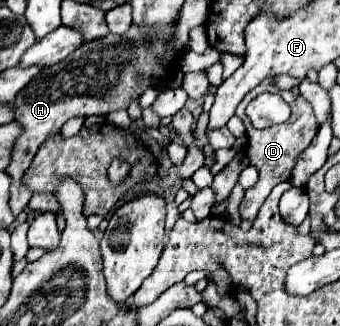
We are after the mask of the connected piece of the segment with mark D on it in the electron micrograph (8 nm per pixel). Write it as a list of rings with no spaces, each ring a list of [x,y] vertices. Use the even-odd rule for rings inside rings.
[[[273,77],[263,79],[255,89],[251,89],[251,91],[243,97],[243,101],[237,105],[235,115],[243,121],[243,125],[245,125],[245,129],[247,129],[247,149],[245,149],[245,155],[247,155],[247,159],[249,159],[249,165],[253,165],[253,167],[259,169],[259,181],[257,181],[251,189],[245,191],[245,199],[243,199],[243,203],[241,203],[241,207],[239,207],[241,217],[247,219],[247,221],[253,221],[253,219],[257,217],[257,213],[259,213],[259,207],[263,205],[263,201],[267,199],[267,195],[271,193],[271,187],[275,187],[277,183],[287,181],[287,179],[291,177],[291,169],[293,169],[297,157],[305,151],[305,147],[309,147],[309,143],[313,141],[313,137],[315,137],[317,131],[319,131],[319,125],[317,125],[317,121],[315,121],[313,107],[311,107],[301,95],[299,95],[299,97],[293,97],[291,91],[281,91],[281,89],[277,89],[275,83],[273,83]],[[257,89],[271,91],[271,93],[279,93],[279,95],[289,103],[289,107],[291,107],[291,117],[289,117],[283,125],[275,125],[275,127],[269,127],[269,129],[255,129],[255,127],[251,125],[251,121],[249,121],[247,115],[245,115],[245,107],[247,107],[247,103],[249,103],[253,97],[257,97]]]

